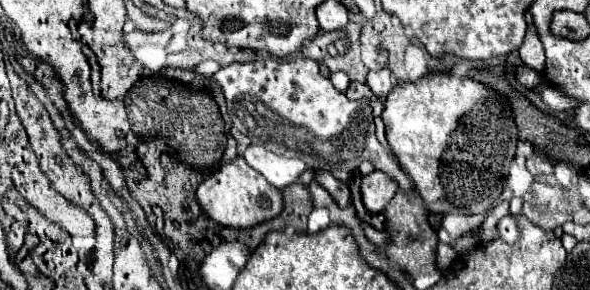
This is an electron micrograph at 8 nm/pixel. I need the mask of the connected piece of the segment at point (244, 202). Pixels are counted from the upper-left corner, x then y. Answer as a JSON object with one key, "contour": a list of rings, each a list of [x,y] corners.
{"contour":[[[241,157],[233,163],[223,163],[215,173],[211,173],[197,189],[197,203],[201,211],[217,223],[219,227],[231,229],[249,229],[261,221],[269,221],[283,211],[281,191],[271,187],[263,175],[253,171]]]}

